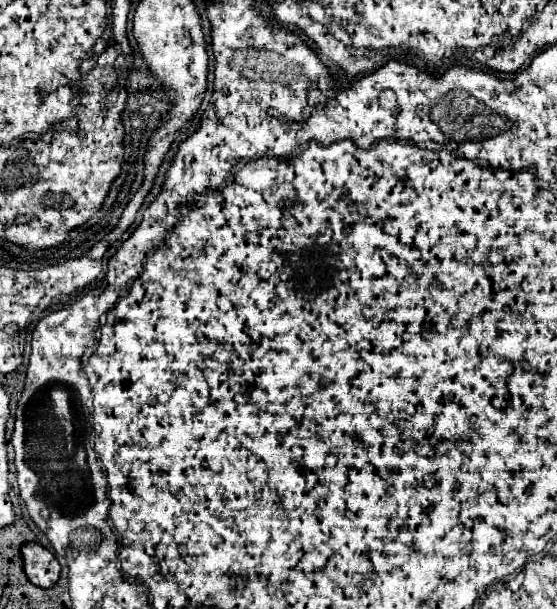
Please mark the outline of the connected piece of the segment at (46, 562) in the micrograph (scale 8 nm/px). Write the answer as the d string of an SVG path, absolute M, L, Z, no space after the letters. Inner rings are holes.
M30 541L22 545L20 553L24 563L24 573L34 585L48 589L58 581L60 563L54 557L54 553L50 553L46 547L42 547L36 541Z

